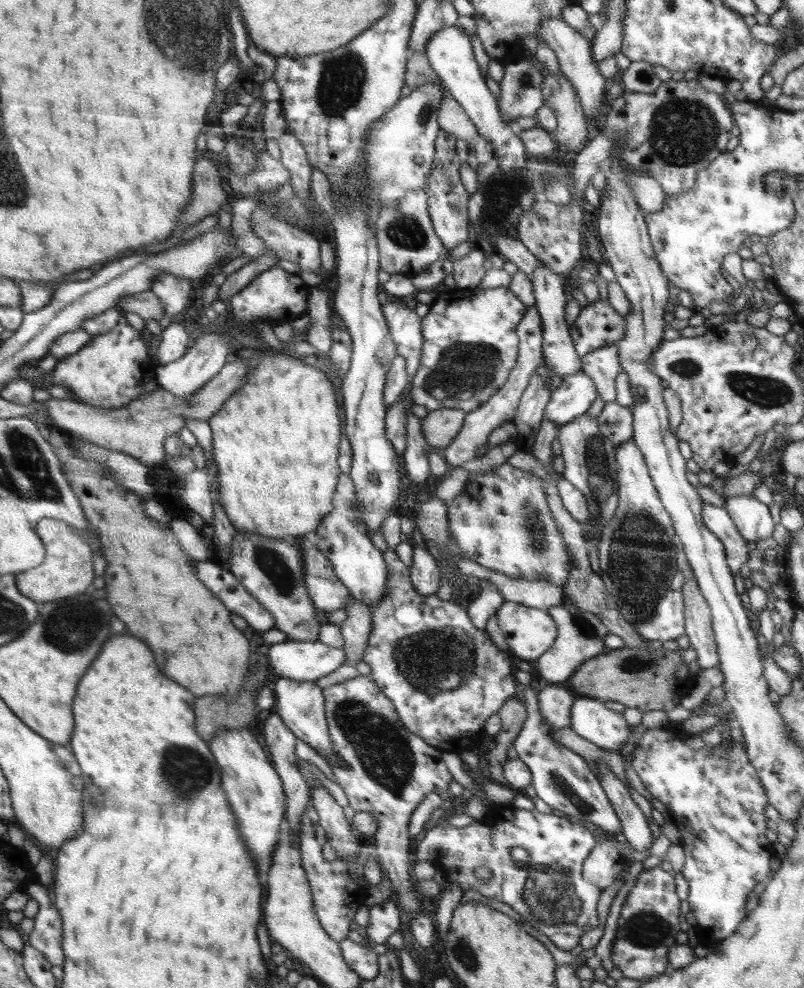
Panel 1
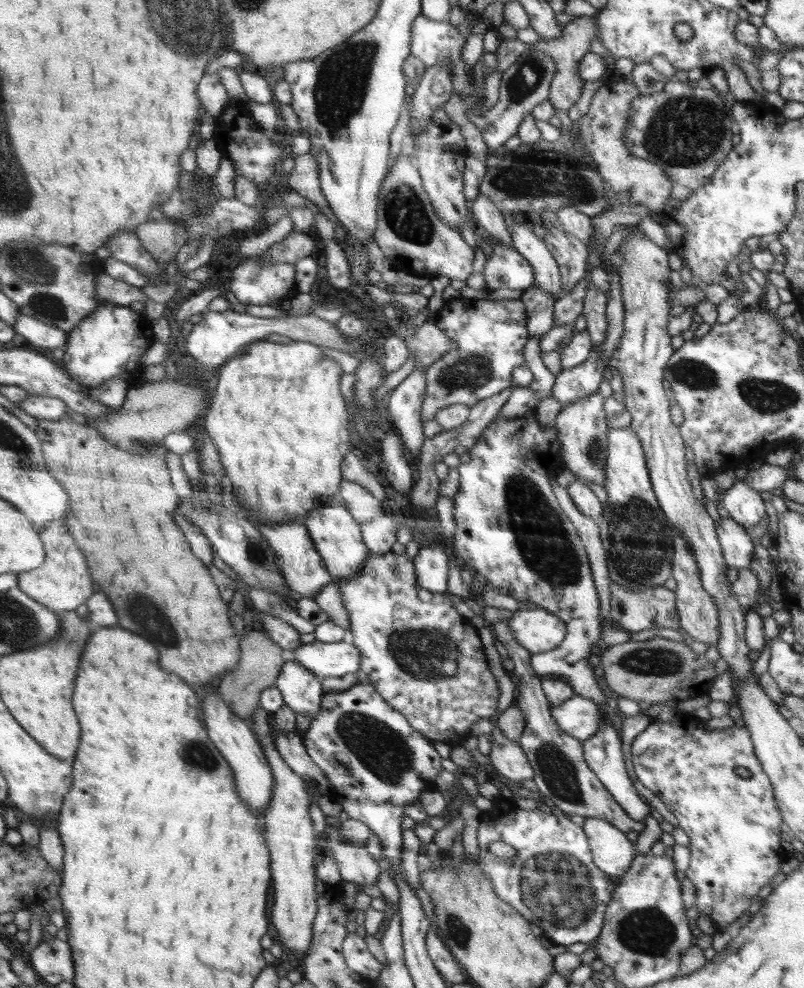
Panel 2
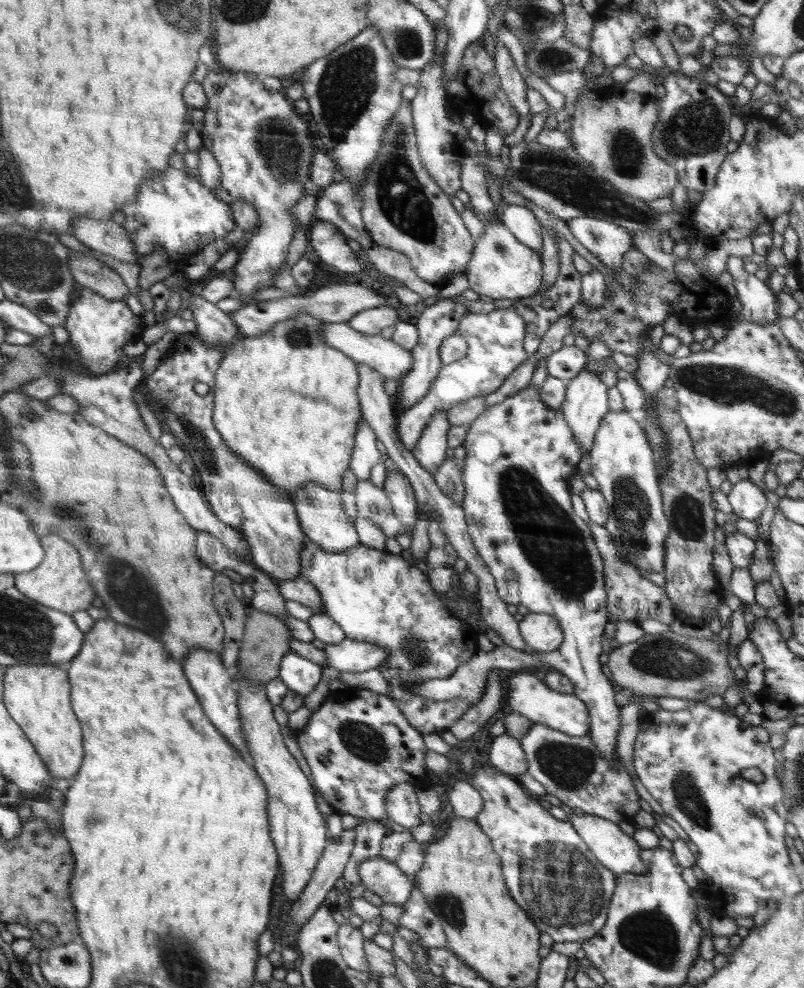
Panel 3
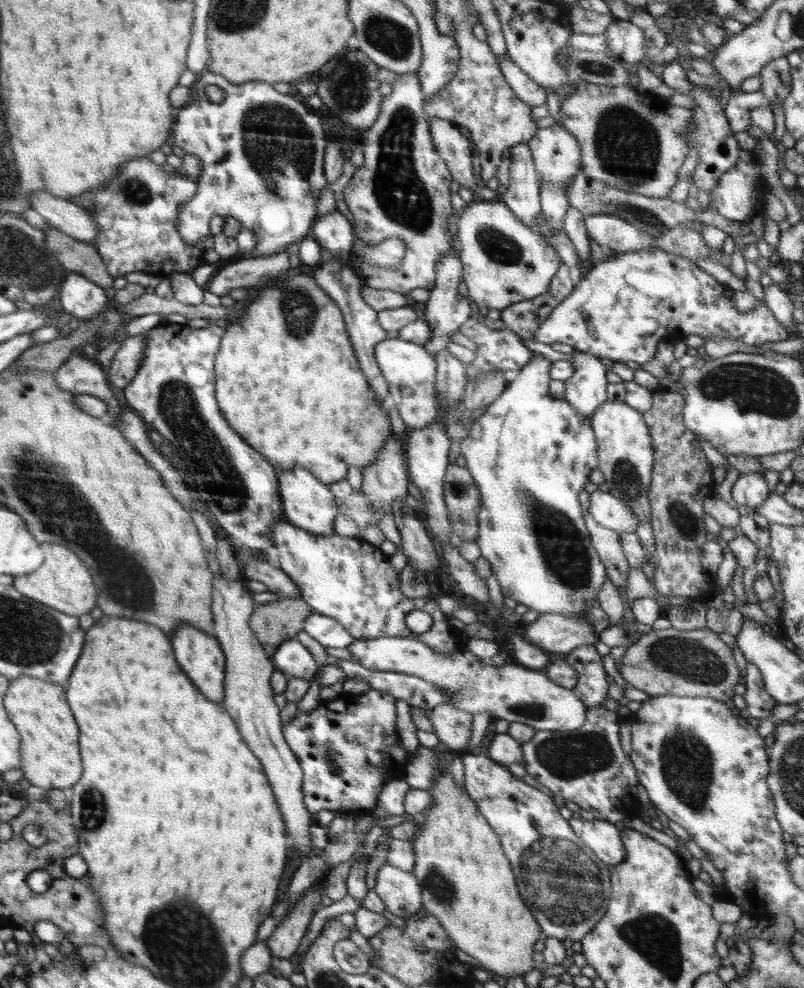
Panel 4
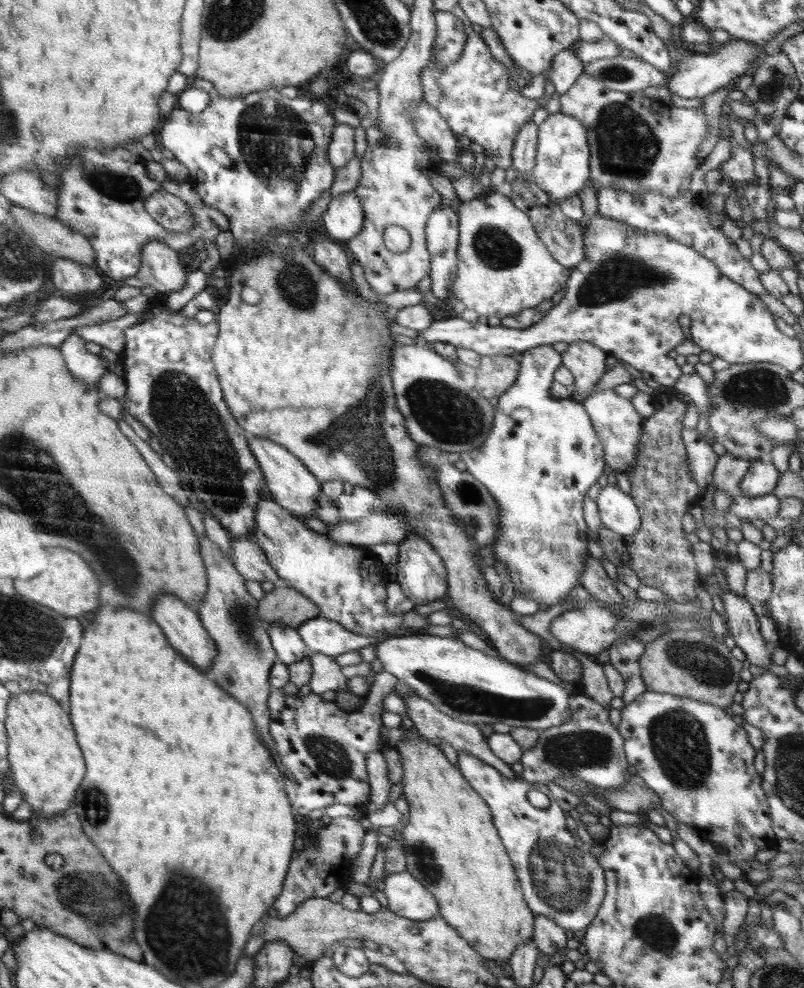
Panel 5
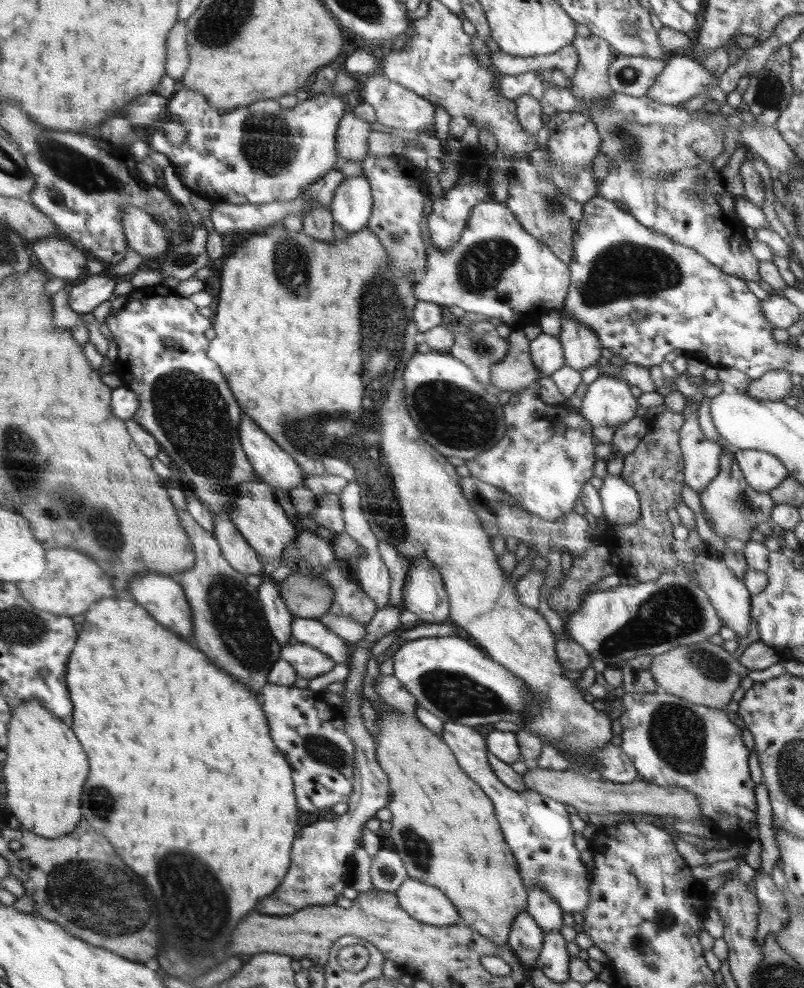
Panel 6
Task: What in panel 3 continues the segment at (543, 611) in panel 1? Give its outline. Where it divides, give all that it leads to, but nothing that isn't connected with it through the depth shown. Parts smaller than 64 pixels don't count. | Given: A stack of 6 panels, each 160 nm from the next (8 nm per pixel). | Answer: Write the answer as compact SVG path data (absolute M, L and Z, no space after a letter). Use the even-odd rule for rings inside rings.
M527 613L519 621L519 633L527 649L540 653L555 651L563 640L559 622L546 613Z

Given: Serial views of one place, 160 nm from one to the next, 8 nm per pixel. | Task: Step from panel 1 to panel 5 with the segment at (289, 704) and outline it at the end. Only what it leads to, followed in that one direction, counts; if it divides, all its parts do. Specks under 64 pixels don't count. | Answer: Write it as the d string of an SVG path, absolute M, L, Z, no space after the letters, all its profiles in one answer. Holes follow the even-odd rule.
M275 624L269 625L272 644L278 654L278 662L292 665L307 656L307 648L297 629Z

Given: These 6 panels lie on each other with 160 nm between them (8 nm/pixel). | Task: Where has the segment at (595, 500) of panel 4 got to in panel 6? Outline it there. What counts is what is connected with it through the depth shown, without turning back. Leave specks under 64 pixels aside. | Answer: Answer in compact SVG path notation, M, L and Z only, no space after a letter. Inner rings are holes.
M608 474L598 490L603 516L611 526L631 526L641 515L641 502L636 489L624 478Z

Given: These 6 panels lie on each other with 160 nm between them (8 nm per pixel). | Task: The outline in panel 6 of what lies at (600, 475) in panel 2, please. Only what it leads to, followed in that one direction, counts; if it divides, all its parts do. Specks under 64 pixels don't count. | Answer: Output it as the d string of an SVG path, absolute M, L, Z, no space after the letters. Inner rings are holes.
M562 314L562 330L559 339L563 348L565 365L582 372L598 363L601 344L598 335L586 324Z

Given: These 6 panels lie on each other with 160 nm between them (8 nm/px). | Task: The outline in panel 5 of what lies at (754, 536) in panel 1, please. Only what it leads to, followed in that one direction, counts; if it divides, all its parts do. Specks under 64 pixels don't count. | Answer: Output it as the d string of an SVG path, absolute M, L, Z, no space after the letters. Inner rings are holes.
M762 458L750 461L748 472L739 484L744 496L760 497L770 495L781 473L776 470L771 460Z

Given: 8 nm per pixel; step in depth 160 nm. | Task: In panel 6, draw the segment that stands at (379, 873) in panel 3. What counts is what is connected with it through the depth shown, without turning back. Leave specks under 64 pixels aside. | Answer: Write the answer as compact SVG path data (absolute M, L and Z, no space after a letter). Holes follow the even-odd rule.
M408 877L394 893L400 907L409 915L431 926L454 926L460 915L452 901L434 886Z

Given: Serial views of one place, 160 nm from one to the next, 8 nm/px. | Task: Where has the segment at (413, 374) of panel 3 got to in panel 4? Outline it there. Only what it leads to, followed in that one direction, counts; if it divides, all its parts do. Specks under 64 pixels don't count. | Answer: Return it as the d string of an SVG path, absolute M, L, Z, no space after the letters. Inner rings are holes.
M445 254L437 258L436 280L434 288L430 291L429 299L425 302L425 311L421 313L421 317L425 319L431 328L431 337L423 344L430 354L437 354L439 350L447 348L449 336L469 319L473 313L470 311L472 304L458 291L460 282L463 281L462 263L458 260L457 255Z

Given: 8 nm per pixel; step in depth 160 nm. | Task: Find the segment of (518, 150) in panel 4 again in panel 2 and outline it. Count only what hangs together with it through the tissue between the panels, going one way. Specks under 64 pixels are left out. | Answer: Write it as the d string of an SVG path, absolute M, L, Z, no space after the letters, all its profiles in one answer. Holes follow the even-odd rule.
M516 215L511 236L515 249L532 265L533 286L558 299L561 296L561 274L549 248L523 223L519 215Z

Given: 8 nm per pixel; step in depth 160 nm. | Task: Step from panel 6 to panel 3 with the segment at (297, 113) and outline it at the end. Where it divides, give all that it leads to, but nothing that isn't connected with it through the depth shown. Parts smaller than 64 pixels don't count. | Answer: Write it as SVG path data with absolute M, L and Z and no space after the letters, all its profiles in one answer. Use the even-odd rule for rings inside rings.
M224 70L223 72L210 72L206 71L206 78L201 82L202 88L205 90L205 93L208 95L208 104L205 108L200 108L205 111L204 114L204 127L200 130L200 136L203 140L203 147L208 149L214 155L214 158L218 161L218 166L220 166L220 176L219 186L212 192L219 197L220 200L223 200L225 203L232 204L232 202L246 201L255 206L256 212L258 213L258 224L254 228L253 235L246 243L243 252L240 255L240 260L236 263L234 268L235 272L235 288L234 294L242 296L251 296L257 291L262 290L262 288L268 288L271 286L273 281L273 276L277 275L277 270L285 265L287 256L290 254L290 246L292 240L295 236L295 228L299 227L296 224L296 218L292 214L288 214L288 206L292 206L294 202L298 202L302 198L302 184L308 182L308 177L310 177L310 170L312 168L314 154L314 146L312 146L312 140L308 138L308 124L304 122L304 118L300 118L292 104L282 96L278 94L278 91L272 91L271 89L266 89L264 87L264 81L260 75L249 73L249 72L235 72ZM217 84L219 89L215 91L214 86Z

